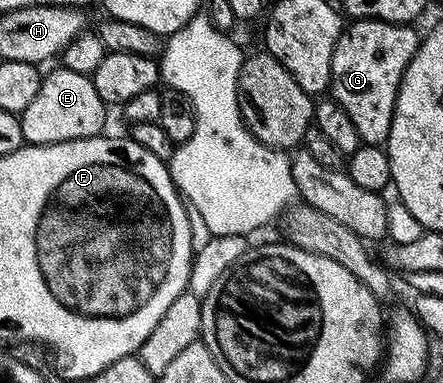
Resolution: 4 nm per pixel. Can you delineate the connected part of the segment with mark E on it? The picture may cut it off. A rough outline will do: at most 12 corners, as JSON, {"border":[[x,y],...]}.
{"border":[[59,66],[19,116],[28,145],[100,135],[92,77]]}

